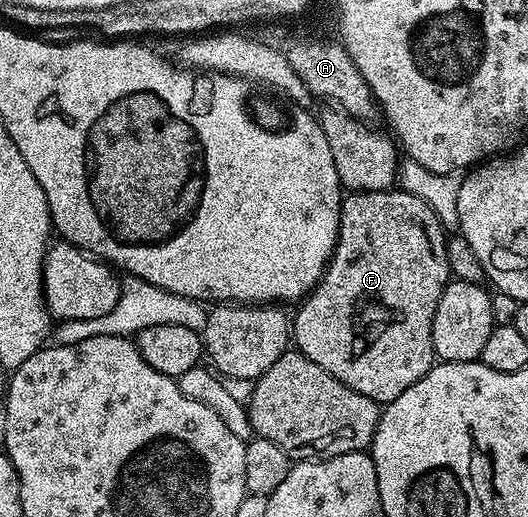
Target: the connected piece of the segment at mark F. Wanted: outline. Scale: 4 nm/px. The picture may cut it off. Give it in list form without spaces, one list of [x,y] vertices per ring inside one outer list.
[[[402,190],[389,192],[353,192],[342,197],[339,206],[339,237],[335,239],[335,253],[331,255],[331,261],[323,271],[323,277],[319,279],[312,292],[304,296],[299,308],[293,312],[293,344],[305,358],[317,362],[325,374],[333,374],[337,382],[349,386],[349,390],[357,390],[357,394],[365,394],[365,398],[373,398],[380,406],[386,406],[393,398],[405,394],[413,382],[417,382],[430,368],[434,368],[437,357],[433,350],[433,314],[437,310],[437,302],[441,302],[441,294],[445,286],[452,279],[449,270],[449,258],[447,257],[447,241],[443,224],[421,202],[421,198],[413,198],[413,194]]]

